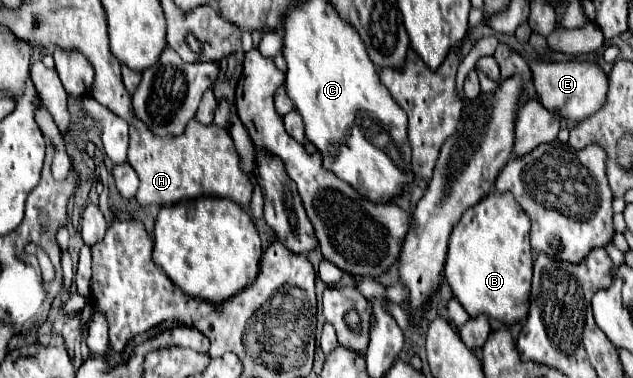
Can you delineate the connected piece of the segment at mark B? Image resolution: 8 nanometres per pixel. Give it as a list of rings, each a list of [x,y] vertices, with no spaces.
[[[491,193],[465,211],[451,237],[445,261],[445,279],[469,317],[489,315],[513,325],[529,313],[533,251],[529,245],[529,217],[509,193]]]

